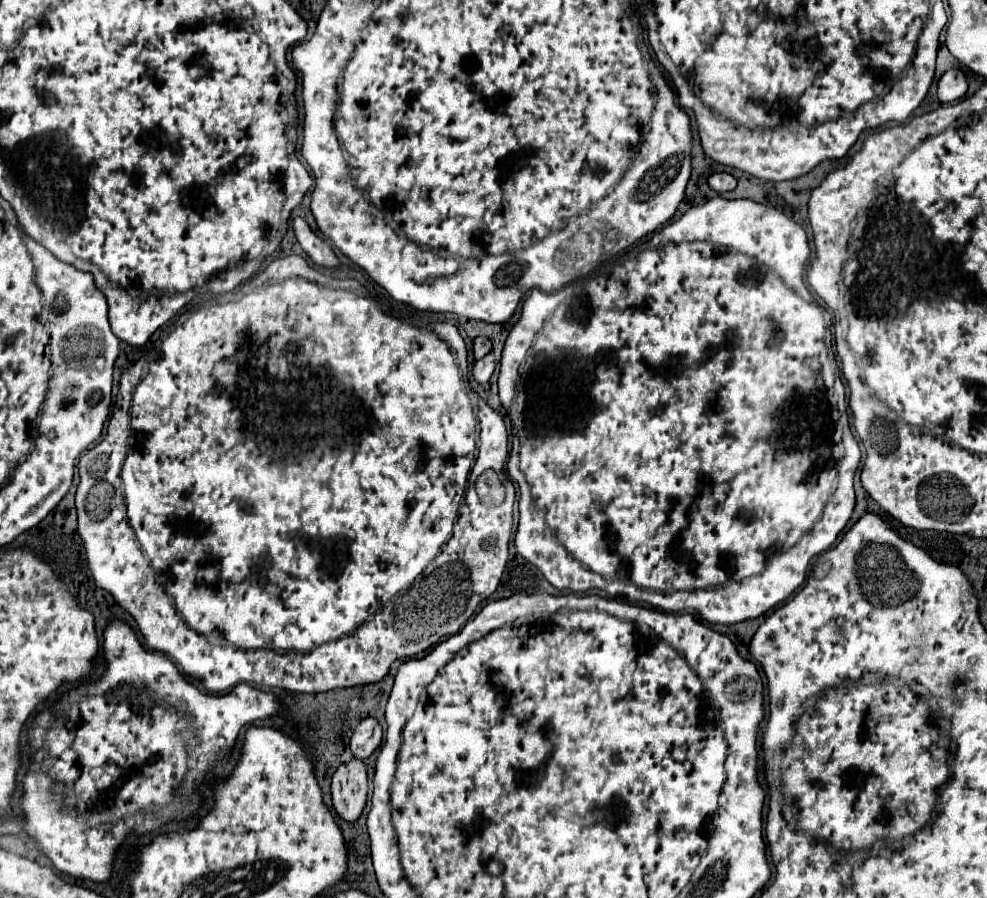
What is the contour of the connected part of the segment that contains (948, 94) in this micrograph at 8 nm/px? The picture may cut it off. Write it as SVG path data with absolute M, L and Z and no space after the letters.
M950 68L942 74L942 78L938 80L938 100L944 104L952 104L964 98L968 90L968 82L966 76L960 68Z

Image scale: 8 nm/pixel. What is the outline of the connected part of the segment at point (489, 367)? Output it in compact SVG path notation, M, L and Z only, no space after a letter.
M490 352L490 354L486 354L482 360L478 360L478 362L474 364L472 376L474 376L474 380L476 380L478 384L486 384L486 382L490 380L494 368L496 368L496 360L494 360L494 354Z

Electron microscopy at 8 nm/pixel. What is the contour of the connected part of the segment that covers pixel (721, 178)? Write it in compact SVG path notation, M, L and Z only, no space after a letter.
M716 172L716 174L712 174L708 178L708 184L716 192L726 192L726 190L734 190L736 188L736 178L732 174L726 174L726 172Z

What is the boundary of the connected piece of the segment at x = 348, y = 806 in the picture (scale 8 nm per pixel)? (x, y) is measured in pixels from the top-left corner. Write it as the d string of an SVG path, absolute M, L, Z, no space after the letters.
M354 758L336 770L332 778L332 806L342 820L354 824L360 818L366 806L366 792L368 778L362 760Z

